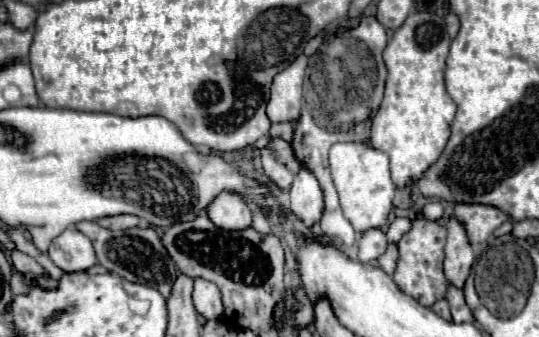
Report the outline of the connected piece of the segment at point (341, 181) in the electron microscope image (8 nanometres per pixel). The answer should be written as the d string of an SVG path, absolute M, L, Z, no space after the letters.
M342 142L330 148L332 180L340 196L344 216L352 222L354 230L362 234L368 228L380 228L386 224L392 210L394 184L390 178L388 156L370 146L370 142Z

